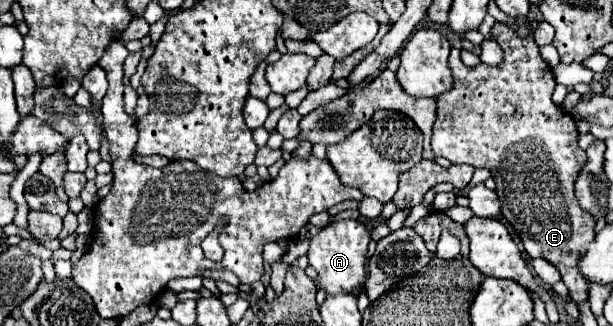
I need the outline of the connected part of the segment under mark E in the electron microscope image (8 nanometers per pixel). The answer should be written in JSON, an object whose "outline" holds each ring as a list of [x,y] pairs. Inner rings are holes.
{"outline":[[[495,23],[491,37],[503,49],[503,61],[497,67],[479,65],[465,67],[461,63],[461,49],[451,49],[449,67],[453,71],[455,85],[449,93],[443,93],[437,99],[437,121],[433,125],[431,147],[437,157],[445,157],[451,163],[467,163],[479,167],[479,163],[487,163],[497,183],[497,199],[501,203],[501,215],[513,225],[515,233],[523,243],[523,251],[527,257],[543,257],[553,263],[563,283],[569,289],[569,295],[575,303],[583,303],[589,297],[589,285],[581,275],[577,261],[587,249],[589,241],[595,237],[595,217],[579,207],[575,197],[575,181],[587,163],[587,155],[577,145],[577,125],[571,113],[557,107],[551,99],[555,91],[555,77],[551,67],[541,59],[539,47],[533,37],[519,39],[509,27],[503,23]]]}

